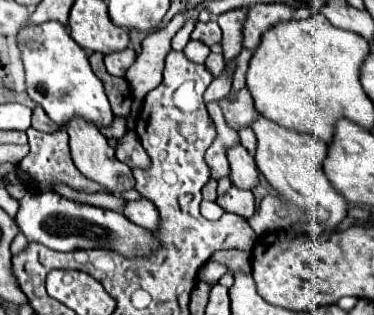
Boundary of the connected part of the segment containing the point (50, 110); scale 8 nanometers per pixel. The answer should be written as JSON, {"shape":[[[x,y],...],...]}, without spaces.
{"shape":[[[47,21],[41,25],[27,25],[21,29],[17,41],[21,49],[21,61],[25,65],[27,93],[45,109],[53,123],[65,127],[71,119],[81,117],[97,127],[111,127],[115,115],[103,91],[103,83],[91,71],[85,51],[71,39],[61,23]]]}

